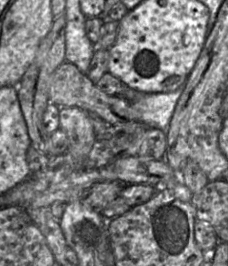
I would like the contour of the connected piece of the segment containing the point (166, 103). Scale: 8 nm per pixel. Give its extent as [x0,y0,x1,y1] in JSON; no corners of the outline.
[130,86,183,133]

